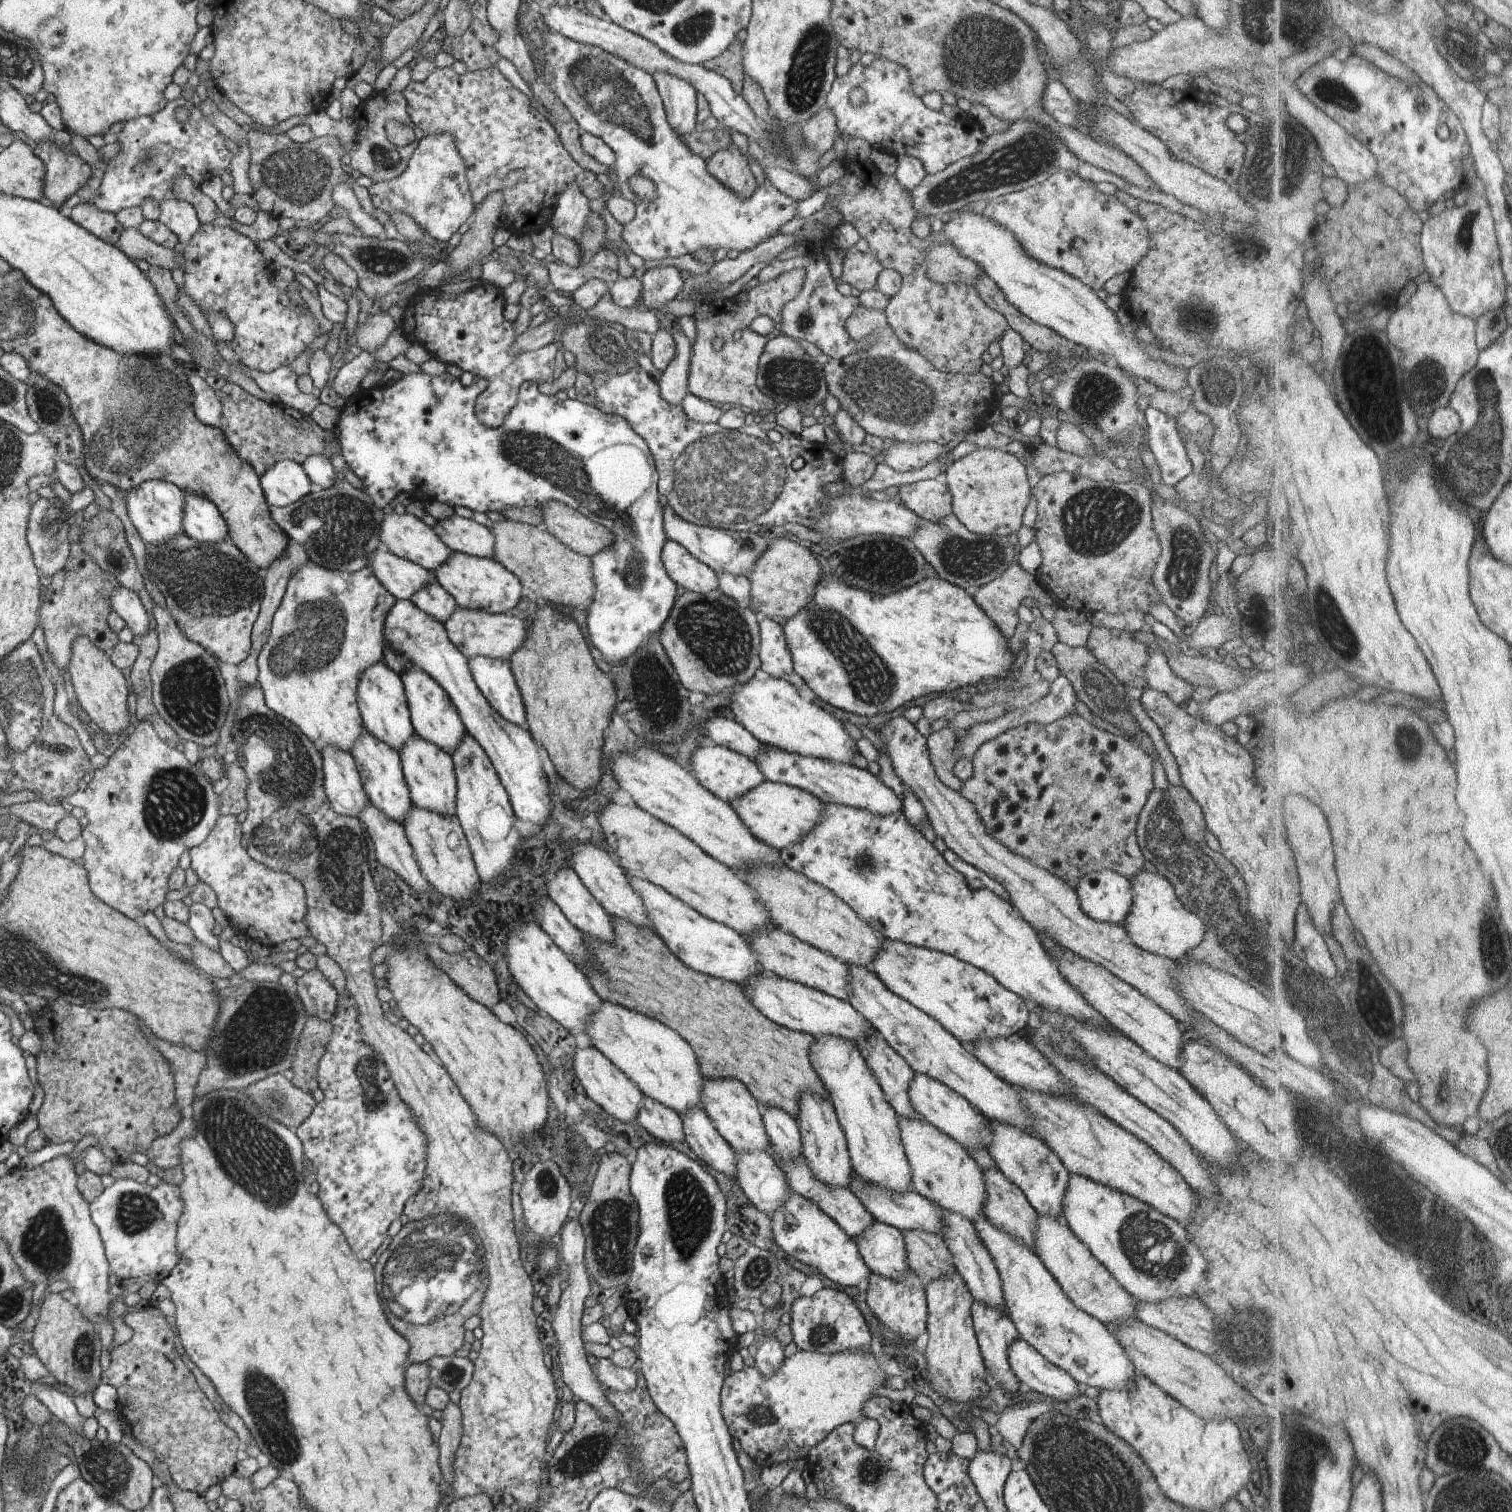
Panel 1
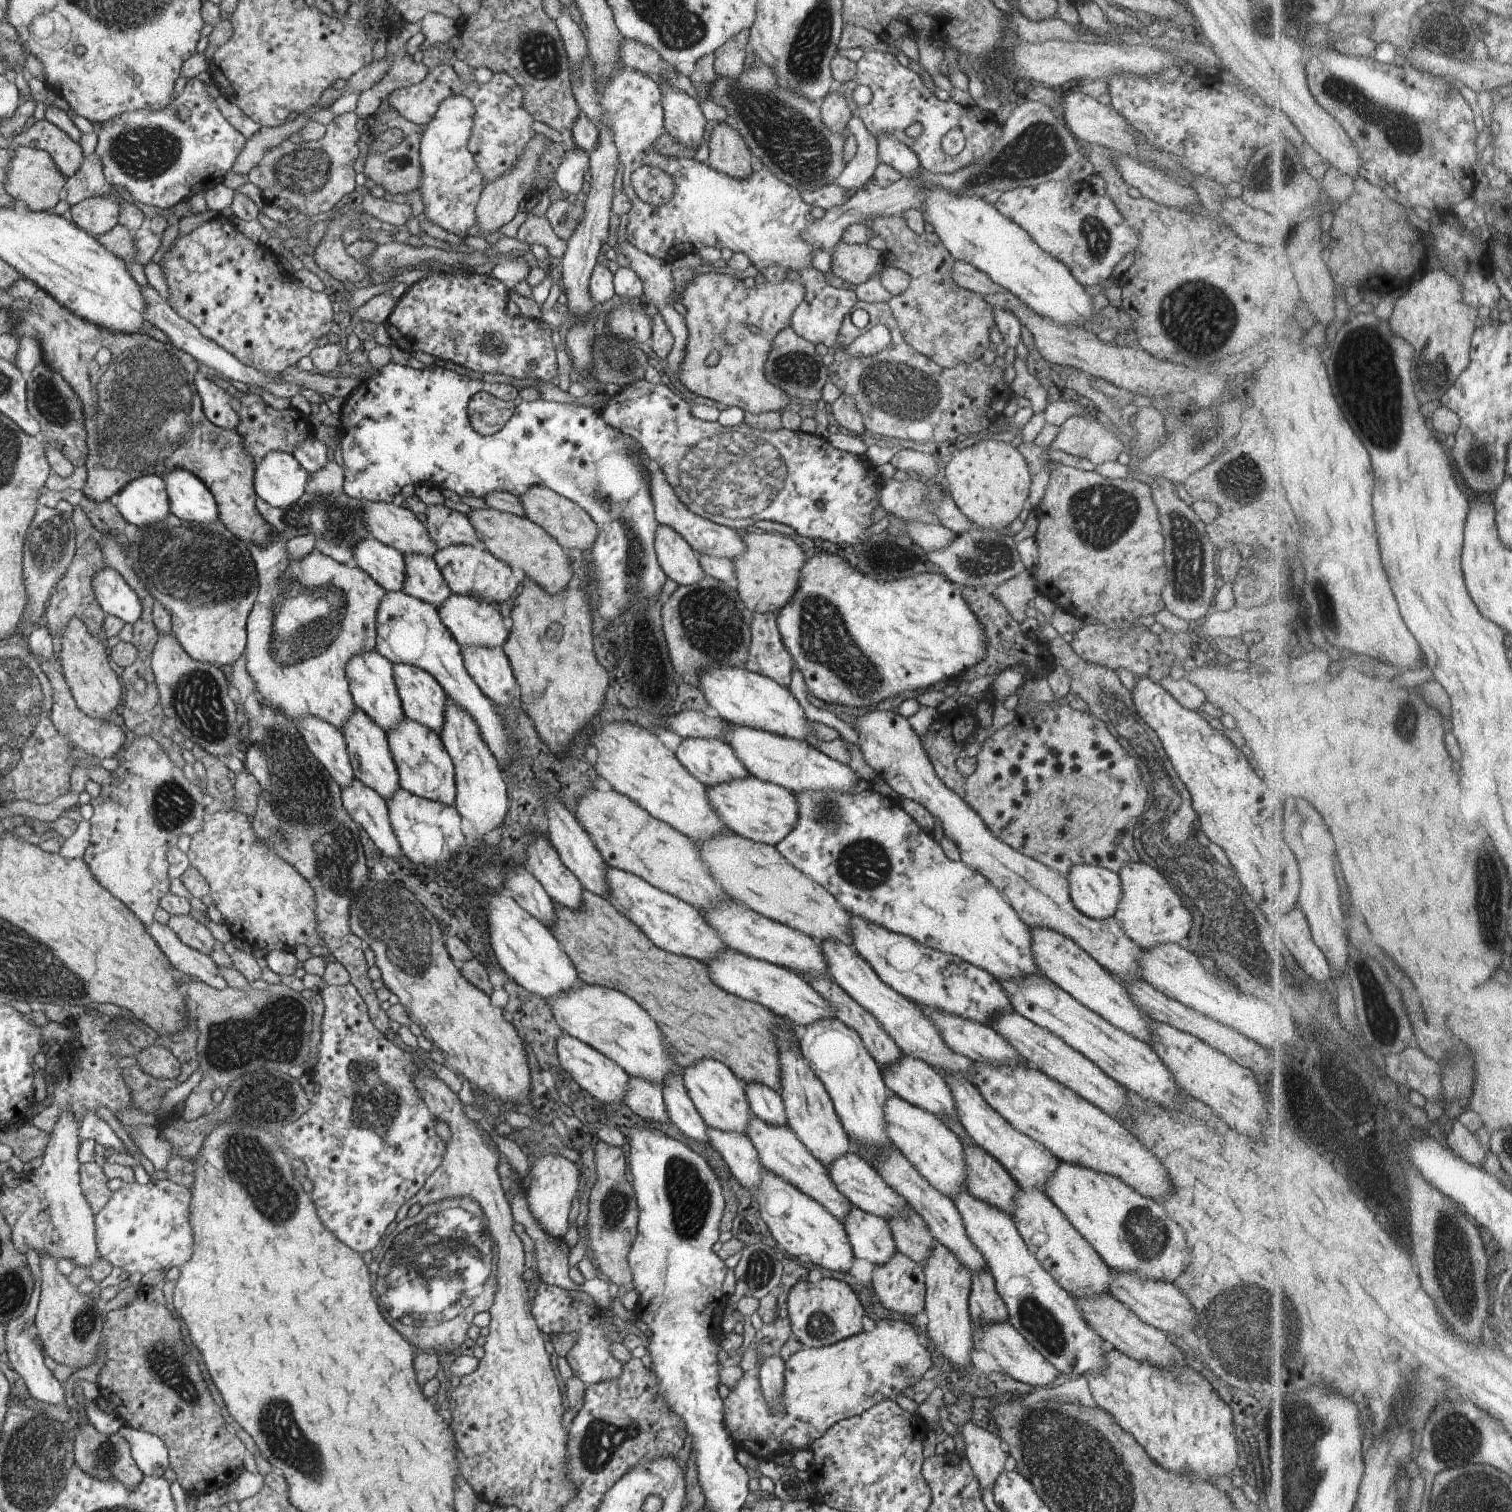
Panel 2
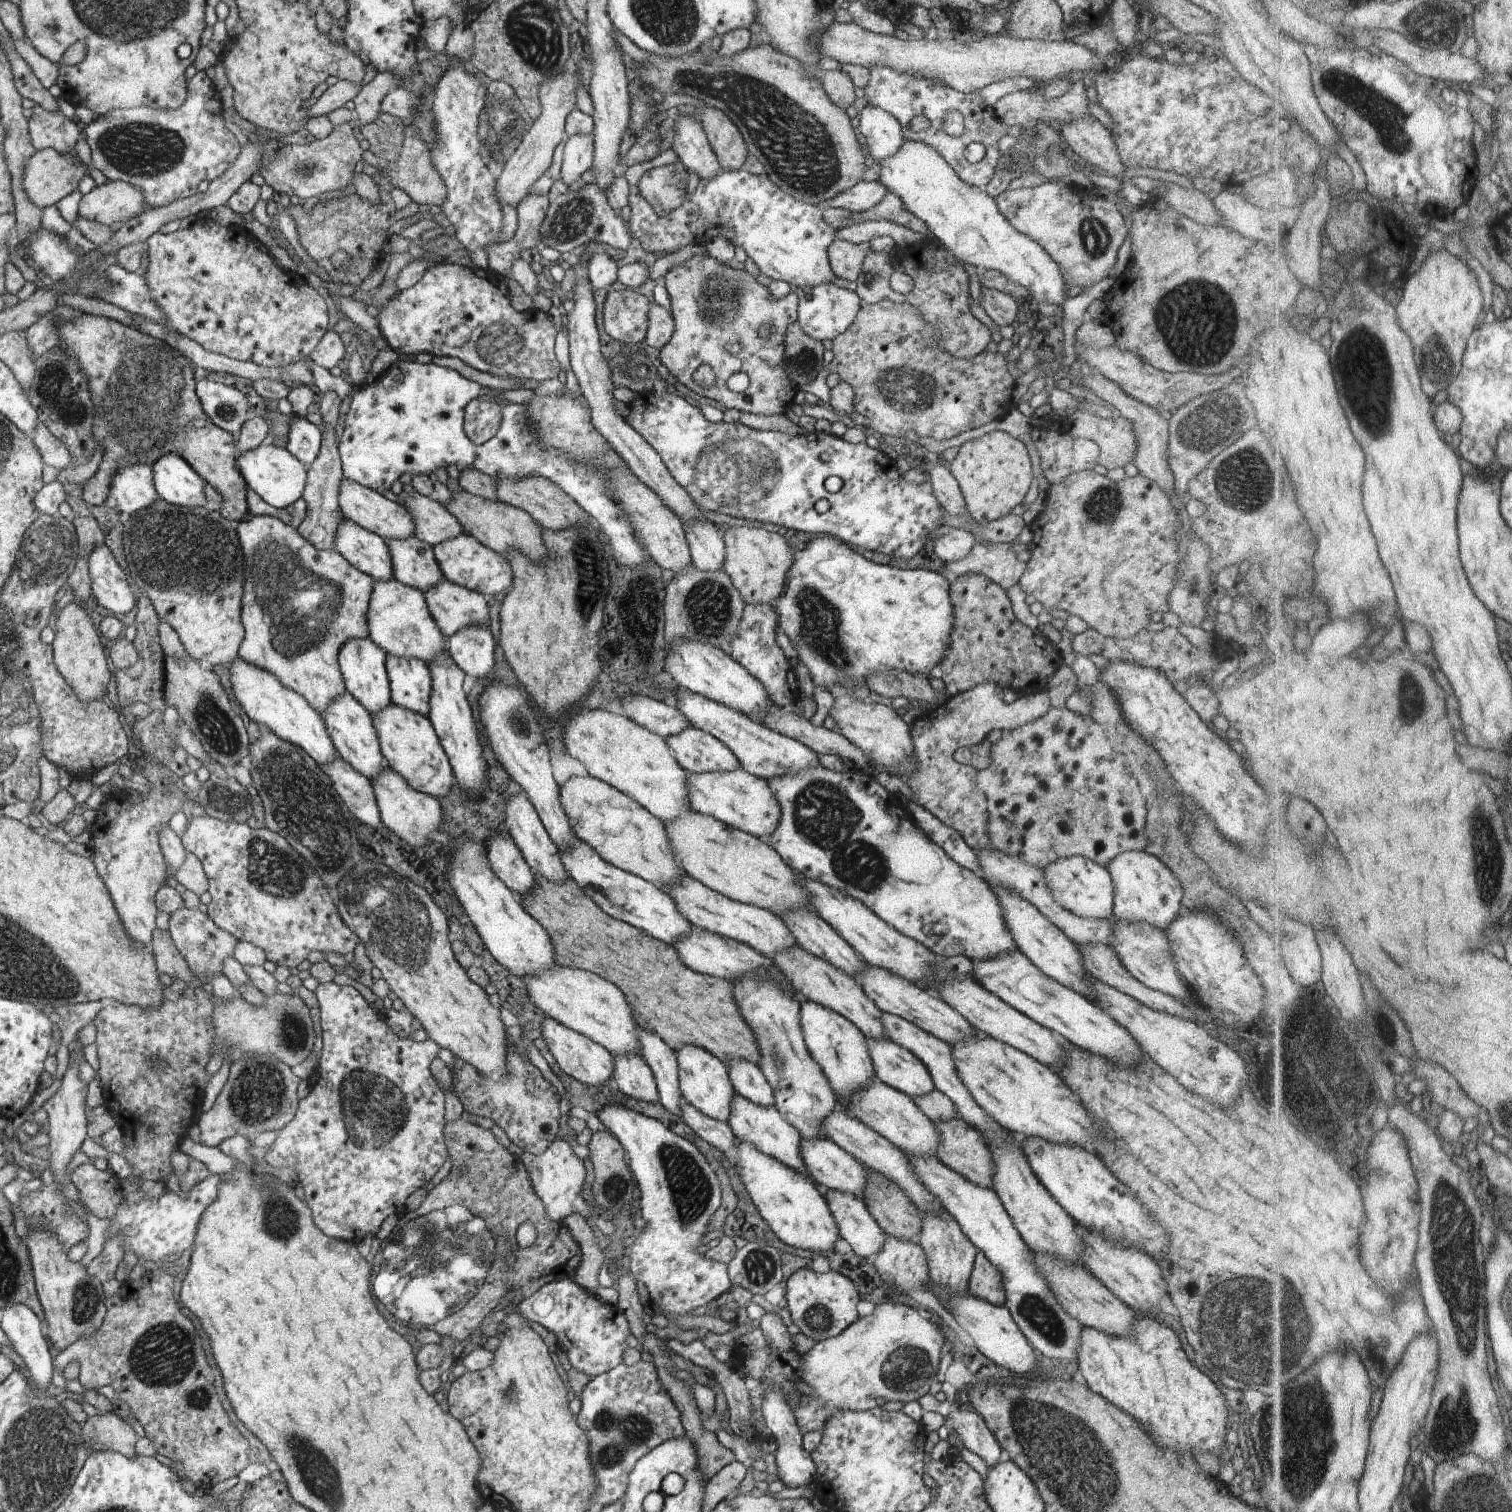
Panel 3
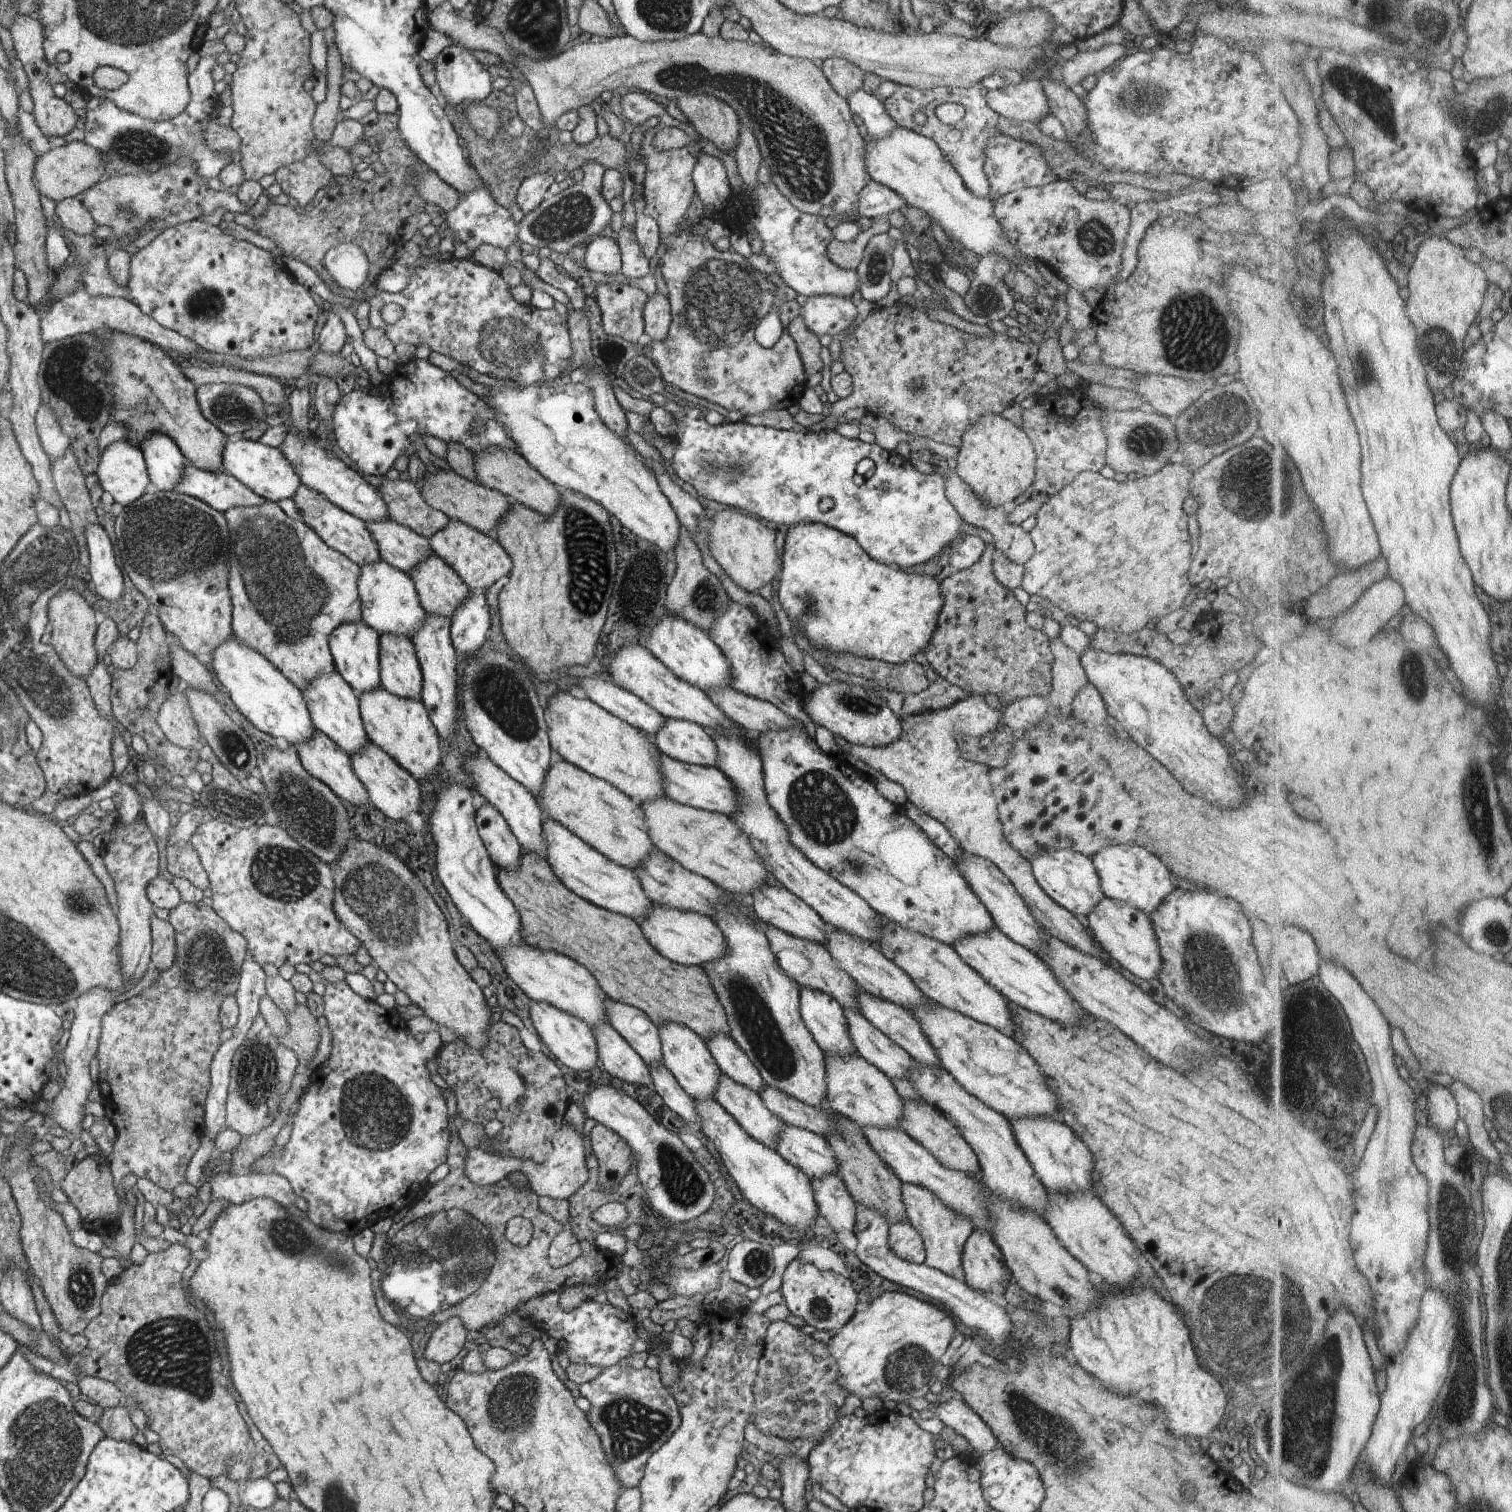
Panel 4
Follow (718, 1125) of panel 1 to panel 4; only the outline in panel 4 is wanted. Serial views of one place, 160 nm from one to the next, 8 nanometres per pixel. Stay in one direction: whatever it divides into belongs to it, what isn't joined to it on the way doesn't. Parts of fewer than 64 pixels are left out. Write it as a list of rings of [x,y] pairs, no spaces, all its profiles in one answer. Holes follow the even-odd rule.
[[[668,1021],[667,1024],[661,1024],[657,1029],[661,1040],[662,1062],[676,1077],[680,1086],[694,1100],[713,1098],[721,1070],[710,1054],[706,1042],[682,1023]]]

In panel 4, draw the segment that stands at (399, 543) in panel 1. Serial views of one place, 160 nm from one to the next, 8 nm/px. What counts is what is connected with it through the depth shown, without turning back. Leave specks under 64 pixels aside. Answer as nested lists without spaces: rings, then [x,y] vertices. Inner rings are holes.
[[[288,424],[286,436],[279,448],[290,461],[290,464],[293,465],[297,475],[301,477],[302,485],[322,493],[335,505],[362,519],[366,524],[370,521],[390,519],[380,489],[370,485],[358,472],[348,467],[340,458],[323,449],[321,443],[317,442],[315,437],[307,439],[294,429],[294,426]]]

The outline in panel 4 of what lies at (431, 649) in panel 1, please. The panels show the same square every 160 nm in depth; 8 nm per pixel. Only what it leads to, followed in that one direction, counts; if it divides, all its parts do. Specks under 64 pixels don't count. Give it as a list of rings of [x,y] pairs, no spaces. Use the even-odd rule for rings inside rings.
[[[382,559],[360,567],[357,589],[361,599],[361,620],[380,636],[388,633],[411,638],[411,634],[424,622],[426,614],[419,601],[413,579],[402,569],[397,569]]]

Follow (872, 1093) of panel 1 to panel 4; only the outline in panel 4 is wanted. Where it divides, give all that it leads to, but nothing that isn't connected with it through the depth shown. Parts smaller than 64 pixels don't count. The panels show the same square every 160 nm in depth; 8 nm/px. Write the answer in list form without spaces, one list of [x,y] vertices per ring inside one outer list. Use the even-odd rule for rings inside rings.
[[[801,987],[799,1009],[807,1030],[825,1056],[856,1055],[844,1008],[833,996],[821,990]]]

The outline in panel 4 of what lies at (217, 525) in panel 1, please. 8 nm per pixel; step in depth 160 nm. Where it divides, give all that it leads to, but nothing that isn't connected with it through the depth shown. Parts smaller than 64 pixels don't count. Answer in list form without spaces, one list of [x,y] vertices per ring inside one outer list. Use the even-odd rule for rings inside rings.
[[[154,431],[138,442],[137,446],[144,453],[151,487],[162,492],[174,491],[175,484],[184,475],[186,462],[175,440],[166,433]]]

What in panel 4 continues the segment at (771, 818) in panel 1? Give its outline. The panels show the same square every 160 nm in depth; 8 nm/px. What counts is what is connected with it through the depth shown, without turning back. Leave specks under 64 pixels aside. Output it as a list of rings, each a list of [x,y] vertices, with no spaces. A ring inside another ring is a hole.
[[[662,752],[657,754],[657,763],[659,771],[662,773],[664,796],[683,805],[716,811],[728,816],[737,809],[737,794],[733,784],[716,766],[705,767],[692,763],[686,764],[684,761],[673,759]]]

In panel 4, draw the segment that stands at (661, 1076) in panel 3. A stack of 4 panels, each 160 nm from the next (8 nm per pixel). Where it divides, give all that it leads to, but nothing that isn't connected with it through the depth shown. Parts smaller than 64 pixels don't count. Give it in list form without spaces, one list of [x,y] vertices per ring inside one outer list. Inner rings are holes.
[[[610,997],[604,999],[604,1008],[607,1022],[610,1023],[618,1031],[618,1034],[623,1036],[624,1040],[642,1057],[642,1060],[647,1064],[648,1068],[654,1063],[662,1063],[659,1030],[643,1010],[611,999]]]

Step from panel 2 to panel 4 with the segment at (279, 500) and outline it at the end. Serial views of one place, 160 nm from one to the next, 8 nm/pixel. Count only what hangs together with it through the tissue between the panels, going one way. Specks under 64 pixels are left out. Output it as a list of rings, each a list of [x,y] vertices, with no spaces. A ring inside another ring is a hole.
[[[228,436],[225,442],[224,455],[222,457],[222,470],[234,478],[242,481],[248,488],[253,489],[265,500],[275,503],[282,498],[293,498],[300,487],[301,477],[284,456],[280,448],[274,448],[260,441],[246,439],[244,437]]]

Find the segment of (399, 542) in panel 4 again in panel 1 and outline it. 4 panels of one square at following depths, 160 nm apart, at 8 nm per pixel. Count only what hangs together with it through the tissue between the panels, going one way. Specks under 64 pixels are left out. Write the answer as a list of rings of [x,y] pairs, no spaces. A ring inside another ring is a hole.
[[[437,580],[428,583],[427,587],[422,587],[419,592],[416,591],[409,599],[430,616],[436,617],[442,624],[458,607],[456,599],[446,592]]]

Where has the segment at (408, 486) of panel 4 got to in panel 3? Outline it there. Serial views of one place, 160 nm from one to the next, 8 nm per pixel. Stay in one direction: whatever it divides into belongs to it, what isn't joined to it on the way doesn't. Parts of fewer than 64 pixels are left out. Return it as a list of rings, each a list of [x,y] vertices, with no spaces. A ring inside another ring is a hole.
[[[416,491],[411,496],[402,492],[399,497],[404,504],[402,506],[413,517],[416,525],[413,534],[420,540],[436,546],[464,532],[458,519],[435,497],[427,497]]]

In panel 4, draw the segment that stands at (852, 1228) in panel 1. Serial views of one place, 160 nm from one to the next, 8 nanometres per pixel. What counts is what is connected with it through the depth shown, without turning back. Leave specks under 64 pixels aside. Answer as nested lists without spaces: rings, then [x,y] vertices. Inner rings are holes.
[[[721,1072],[713,1098],[750,1136],[773,1148],[776,1135],[784,1122],[764,1106],[760,1095],[754,1089]]]

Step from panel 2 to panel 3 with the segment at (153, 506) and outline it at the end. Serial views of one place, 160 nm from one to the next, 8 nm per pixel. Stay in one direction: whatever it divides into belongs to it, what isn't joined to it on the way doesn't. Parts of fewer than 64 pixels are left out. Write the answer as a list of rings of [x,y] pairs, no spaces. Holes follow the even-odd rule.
[[[126,462],[113,474],[109,494],[116,500],[116,508],[120,512],[128,512],[128,514],[133,515],[136,511],[147,510],[159,498],[154,482],[153,465],[150,463],[132,463],[130,465],[130,462]]]

